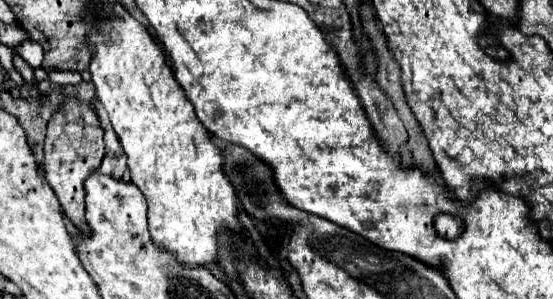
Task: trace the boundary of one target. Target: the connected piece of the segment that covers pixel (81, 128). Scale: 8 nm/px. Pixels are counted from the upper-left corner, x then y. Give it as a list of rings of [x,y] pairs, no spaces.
[[[65,96],[59,104],[59,110],[51,116],[47,124],[47,138],[45,138],[45,180],[55,190],[61,208],[69,216],[69,220],[79,228],[79,232],[89,232],[85,222],[85,178],[95,172],[105,156],[105,142],[103,142],[103,126],[99,116],[95,114],[93,106],[79,102],[75,96]]]

